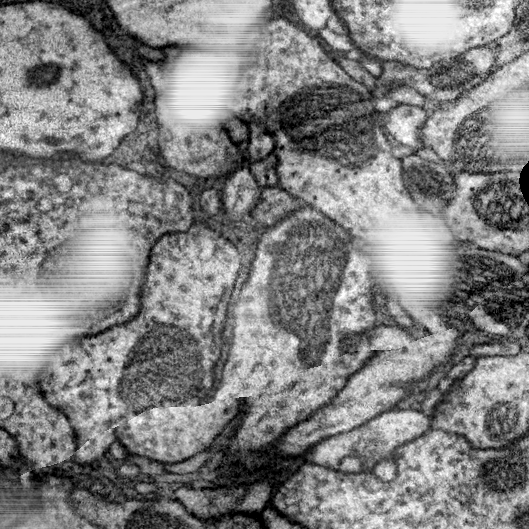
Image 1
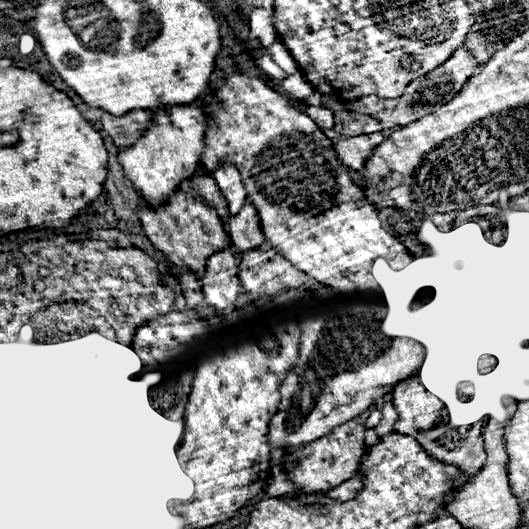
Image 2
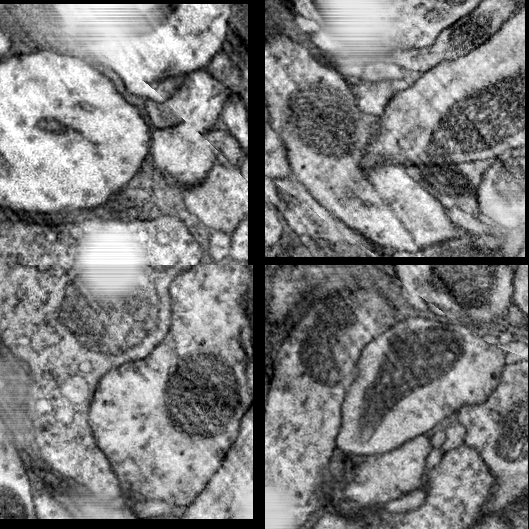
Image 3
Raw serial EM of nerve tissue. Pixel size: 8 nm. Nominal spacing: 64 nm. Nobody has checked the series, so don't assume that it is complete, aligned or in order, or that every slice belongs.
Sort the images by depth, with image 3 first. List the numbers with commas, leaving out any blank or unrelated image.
3, 2, 1

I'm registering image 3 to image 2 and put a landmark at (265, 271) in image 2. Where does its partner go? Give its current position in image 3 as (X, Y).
(309, 217)

